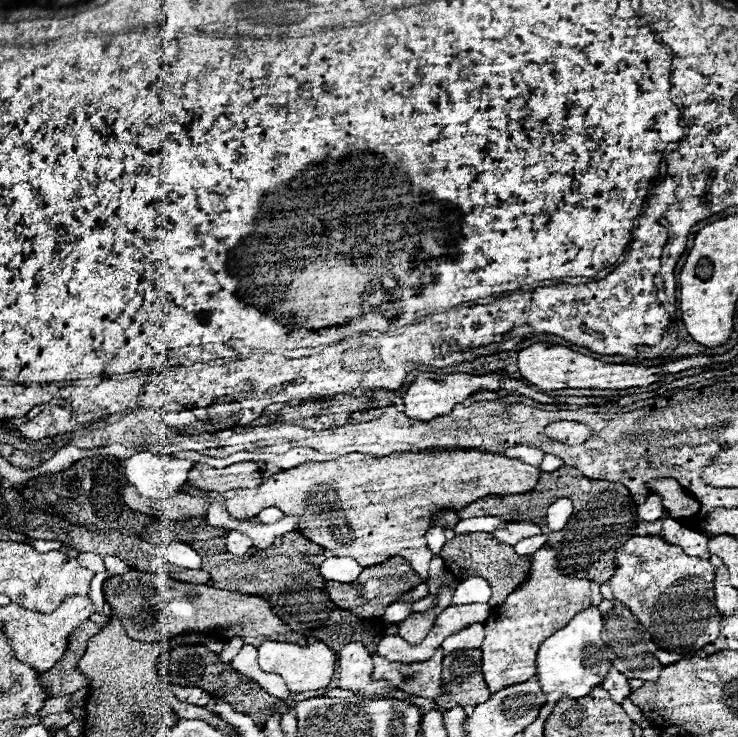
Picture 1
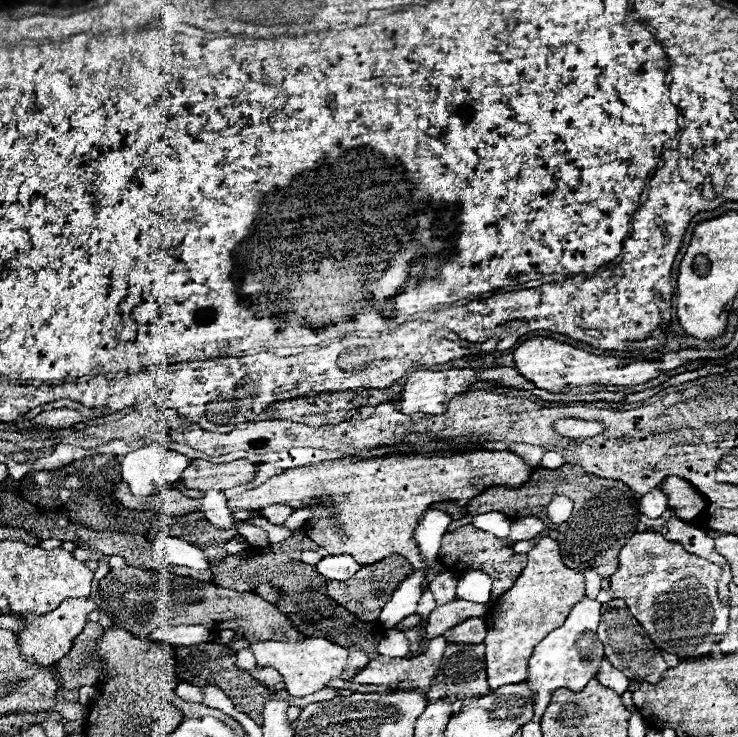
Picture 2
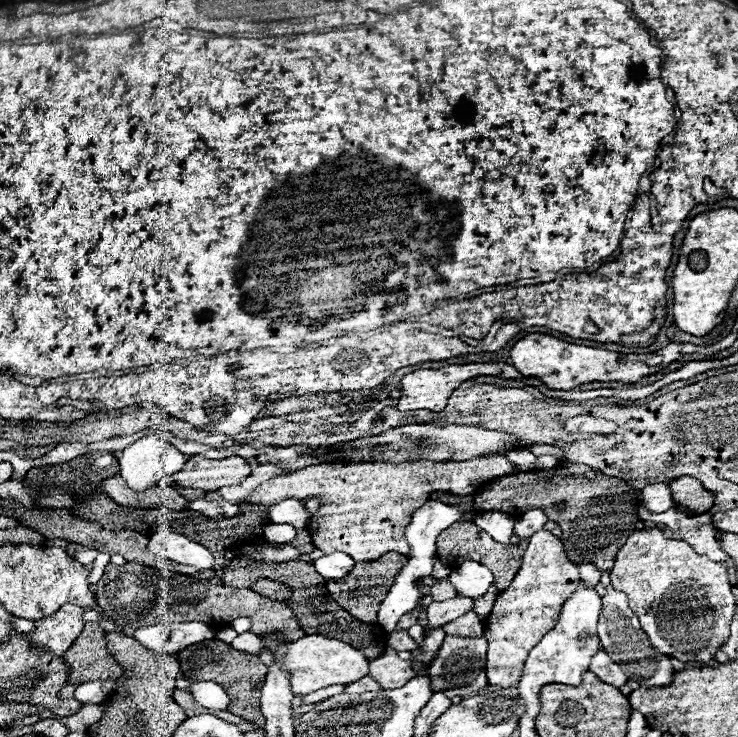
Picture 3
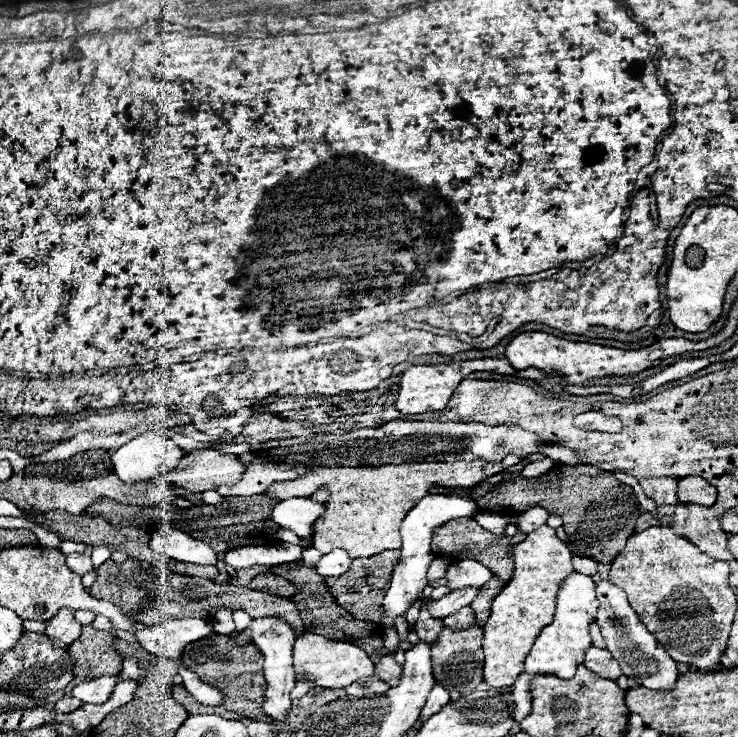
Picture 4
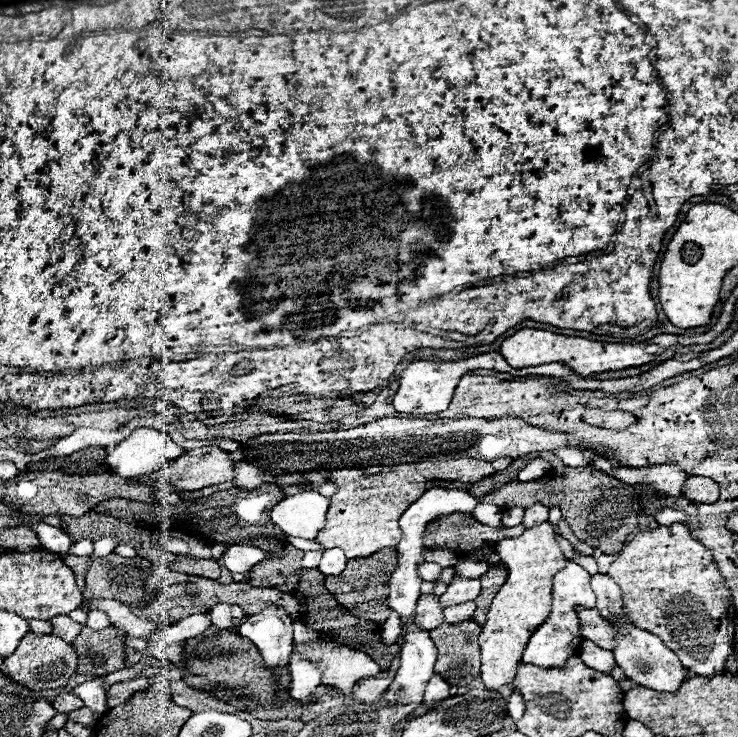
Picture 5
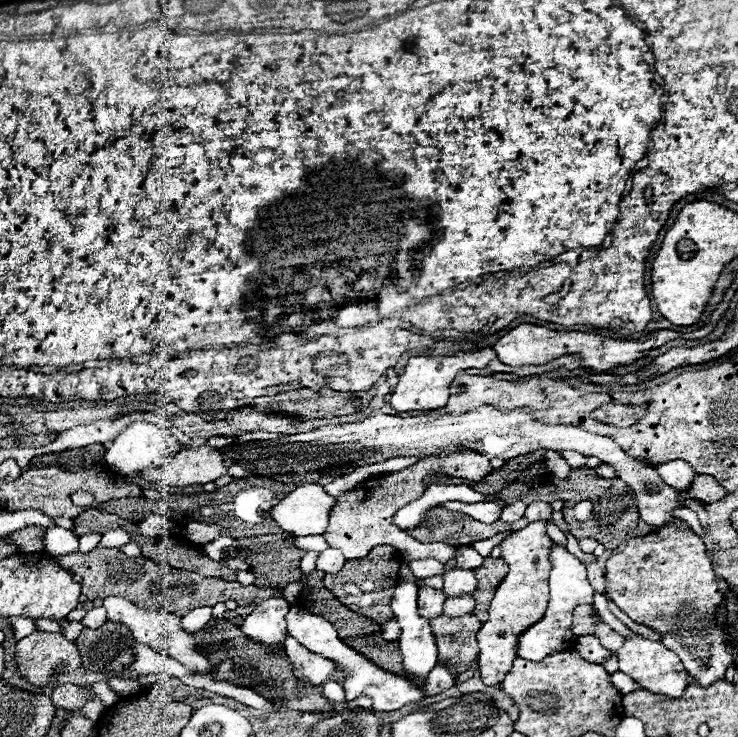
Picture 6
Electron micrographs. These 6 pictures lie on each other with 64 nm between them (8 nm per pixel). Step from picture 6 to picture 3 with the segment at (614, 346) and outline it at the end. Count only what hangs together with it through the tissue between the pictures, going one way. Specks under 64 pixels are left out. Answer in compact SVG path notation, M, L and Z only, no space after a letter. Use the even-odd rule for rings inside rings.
M528 334L520 338L510 350L510 360L522 376L538 376L552 390L572 390L594 380L638 382L642 376L648 376L648 366L652 366L652 358L648 358L648 354L620 354L612 350L570 344L548 334Z

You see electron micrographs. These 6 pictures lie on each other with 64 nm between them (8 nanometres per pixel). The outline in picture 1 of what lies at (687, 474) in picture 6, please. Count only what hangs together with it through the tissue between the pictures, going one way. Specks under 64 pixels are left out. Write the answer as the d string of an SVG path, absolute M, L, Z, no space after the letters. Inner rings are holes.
M650 494L646 498L646 502L638 506L638 518L640 520L654 522L654 520L660 520L662 516L664 516L664 508L662 508L662 498L658 494Z

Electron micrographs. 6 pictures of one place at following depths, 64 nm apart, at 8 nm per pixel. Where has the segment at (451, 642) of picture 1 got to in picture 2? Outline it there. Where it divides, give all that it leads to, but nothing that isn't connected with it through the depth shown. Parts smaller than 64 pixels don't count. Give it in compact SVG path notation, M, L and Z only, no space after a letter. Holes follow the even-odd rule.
M466 618L452 630L444 632L448 642L482 642L486 636L484 618Z

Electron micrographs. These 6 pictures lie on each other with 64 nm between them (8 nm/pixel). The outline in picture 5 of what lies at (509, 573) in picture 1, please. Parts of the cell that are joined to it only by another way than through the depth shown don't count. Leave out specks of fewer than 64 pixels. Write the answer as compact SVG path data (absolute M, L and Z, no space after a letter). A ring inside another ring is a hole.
M446 514L436 520L432 520L424 530L424 546L448 546L454 550L454 554L464 556L468 552L476 552L480 558L484 558L478 548L486 542L500 542L502 538L514 538L524 532L524 524L506 528L506 526L486 526L476 522L470 514Z

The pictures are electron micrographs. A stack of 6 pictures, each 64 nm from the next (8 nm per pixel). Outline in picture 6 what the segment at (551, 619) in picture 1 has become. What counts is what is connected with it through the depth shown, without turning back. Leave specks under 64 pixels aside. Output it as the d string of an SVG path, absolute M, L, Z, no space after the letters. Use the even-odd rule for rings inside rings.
M530 522L526 528L510 534L502 540L502 558L508 562L510 572L496 588L496 594L490 602L490 618L482 624L478 632L480 656L478 656L478 672L488 686L498 686L512 668L516 658L516 634L524 630L524 626L532 626L544 616L548 606L548 534L546 522Z

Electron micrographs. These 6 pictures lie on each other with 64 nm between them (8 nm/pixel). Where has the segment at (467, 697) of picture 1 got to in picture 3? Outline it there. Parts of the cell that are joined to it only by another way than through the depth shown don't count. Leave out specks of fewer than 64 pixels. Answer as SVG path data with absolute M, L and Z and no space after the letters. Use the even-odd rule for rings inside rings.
M446 634L440 650L436 652L434 660L430 662L430 680L432 680L432 692L444 690L450 698L452 696L468 696L468 694L478 694L486 686L486 638L484 636L472 636L472 638L462 638L462 636L450 636Z

